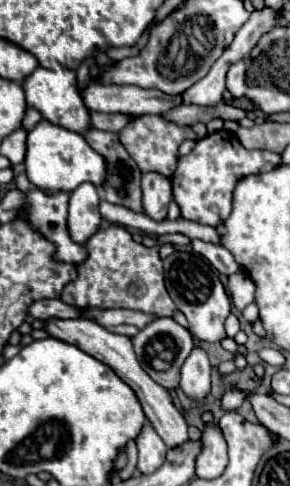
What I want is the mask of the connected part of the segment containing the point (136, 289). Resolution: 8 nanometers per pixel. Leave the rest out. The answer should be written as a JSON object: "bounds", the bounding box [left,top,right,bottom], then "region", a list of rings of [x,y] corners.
{"bounds":[60,225,190,317],"region":[[[110,225],[106,229],[100,229],[94,237],[88,239],[86,243],[88,257],[80,265],[76,265],[78,277],[64,287],[60,299],[72,307],[134,309],[148,315],[172,317],[176,307],[164,287],[164,279],[160,275],[160,257],[158,257],[158,249],[166,243],[188,245],[190,237],[182,233],[158,235],[156,245],[148,249],[132,241],[130,231],[120,225]]]}

